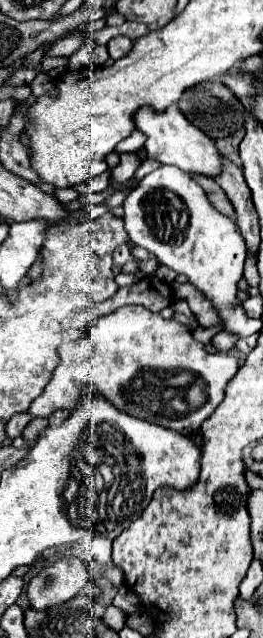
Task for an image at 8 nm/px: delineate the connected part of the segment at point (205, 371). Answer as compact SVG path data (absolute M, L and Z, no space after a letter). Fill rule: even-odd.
M124 305L110 315L94 319L84 339L63 344L58 353L60 367L54 371L44 393L30 405L28 413L32 417L50 417L54 409L76 409L86 389L94 385L118 411L168 427L186 437L194 437L202 421L224 401L226 385L238 371L236 357L204 351L204 345L190 335L186 325L174 319L162 319L142 305ZM196 385L200 387L200 411L188 411L182 395Z

